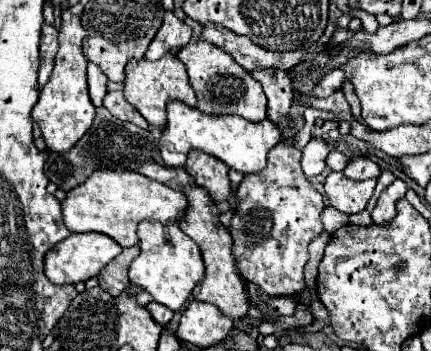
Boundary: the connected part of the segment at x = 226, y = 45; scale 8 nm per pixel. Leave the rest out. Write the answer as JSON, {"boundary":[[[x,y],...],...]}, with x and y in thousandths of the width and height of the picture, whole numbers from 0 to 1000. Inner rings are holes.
{"boundary":[[[478,68],[469,108],[501,125],[520,148],[529,148],[557,188],[575,205],[613,199],[613,194],[645,194],[659,205],[687,199],[715,142],[677,142],[677,148],[631,148],[594,131],[580,108],[543,97],[506,68]]]}

